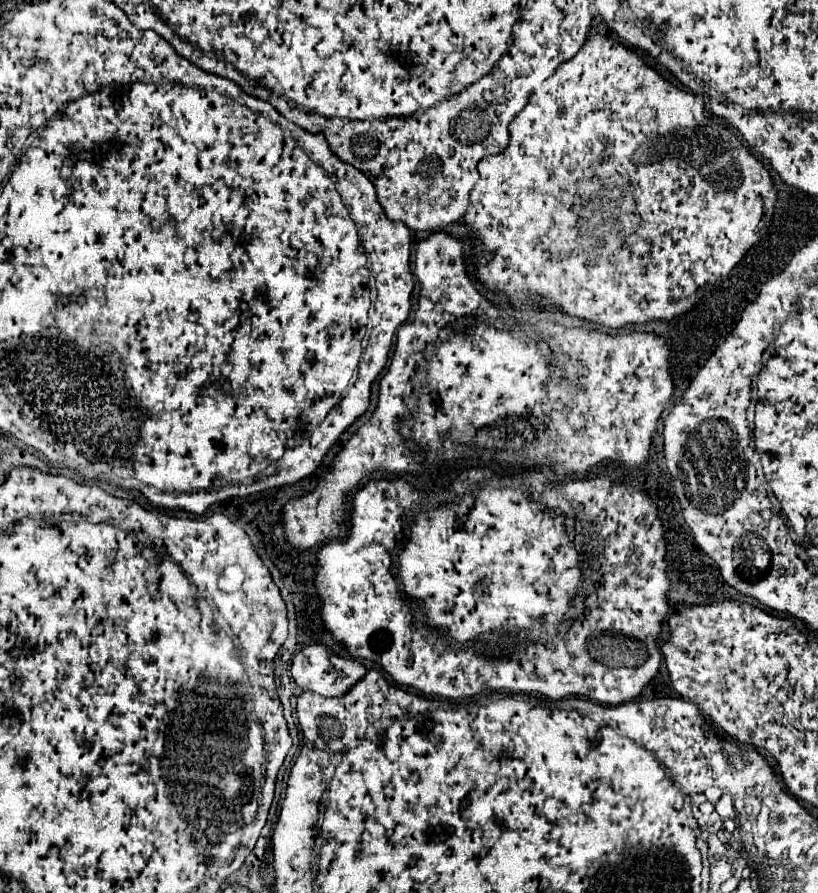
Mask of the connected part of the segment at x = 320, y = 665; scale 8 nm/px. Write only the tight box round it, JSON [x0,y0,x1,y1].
[290,645,366,697]

